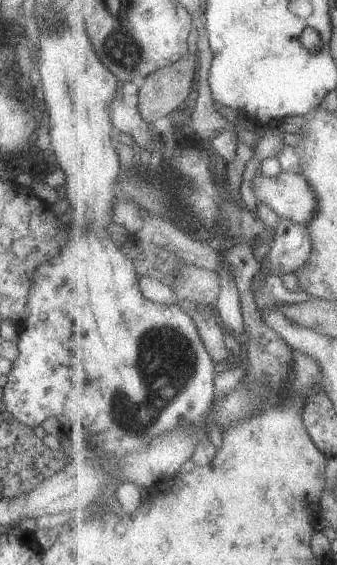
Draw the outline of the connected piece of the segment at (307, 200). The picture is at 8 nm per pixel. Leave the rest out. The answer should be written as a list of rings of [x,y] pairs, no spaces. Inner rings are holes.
[[[259,170],[253,189],[259,201],[266,202],[280,218],[310,225],[319,213],[316,189],[302,173],[285,171],[274,178]]]

